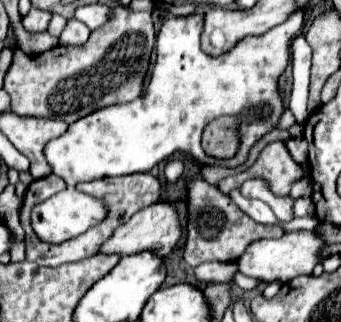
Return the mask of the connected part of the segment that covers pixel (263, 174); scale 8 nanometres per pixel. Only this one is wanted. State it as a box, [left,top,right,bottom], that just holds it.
[219,142,308,196]

